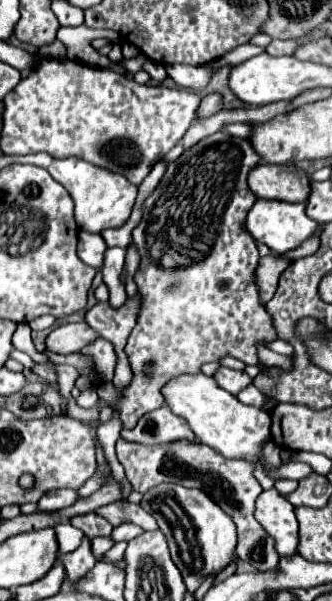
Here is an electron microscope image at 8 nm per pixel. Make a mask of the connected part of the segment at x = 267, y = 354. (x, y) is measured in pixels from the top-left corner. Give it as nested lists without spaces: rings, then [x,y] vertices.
[[[259,345],[257,350],[259,361],[261,361],[263,365],[267,365],[269,367],[278,366],[281,367],[281,369],[285,369],[285,371],[289,371],[289,369],[293,367],[293,361],[291,361],[287,355],[280,355],[279,353],[275,353],[263,345]]]

